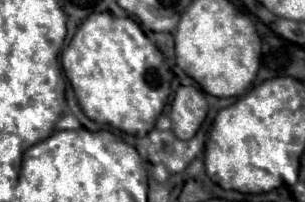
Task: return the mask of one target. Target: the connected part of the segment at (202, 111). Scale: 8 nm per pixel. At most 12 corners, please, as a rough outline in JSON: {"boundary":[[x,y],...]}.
{"boundary":[[179,87],[173,133],[191,139],[207,115],[199,87]]}

